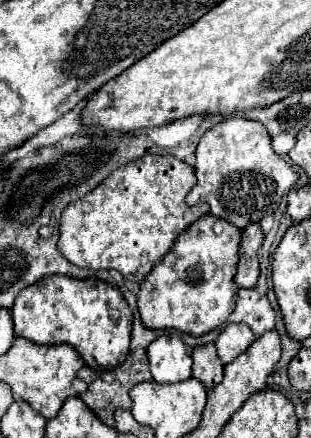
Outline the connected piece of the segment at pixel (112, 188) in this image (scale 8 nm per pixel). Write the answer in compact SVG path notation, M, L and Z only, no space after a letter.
M146 154L144 158L118 168L82 200L72 202L64 208L58 240L60 254L80 268L118 270L126 280L140 284L148 276L148 272L152 272L152 268L162 260L162 256L172 248L178 234L184 232L192 222L196 222L204 212L210 212L208 204L196 204L190 208L184 202L186 194L196 184L194 174L194 168L178 158L154 154Z

